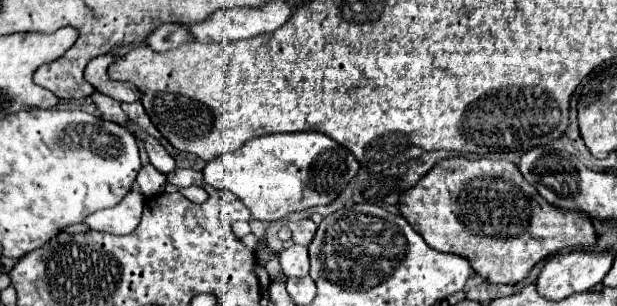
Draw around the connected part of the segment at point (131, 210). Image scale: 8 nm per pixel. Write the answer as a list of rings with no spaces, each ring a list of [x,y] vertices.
[[[130,190],[118,206],[108,208],[108,210],[98,210],[90,214],[84,222],[92,230],[112,232],[112,234],[130,234],[140,224],[142,206],[144,206],[142,194],[136,190]]]

